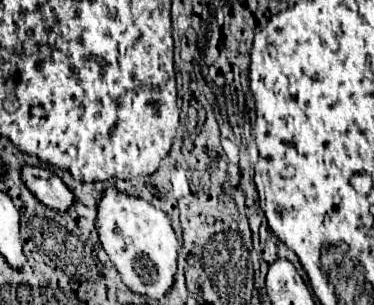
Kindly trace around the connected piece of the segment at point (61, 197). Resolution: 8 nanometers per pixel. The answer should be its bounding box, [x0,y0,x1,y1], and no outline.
[22,166,74,212]

